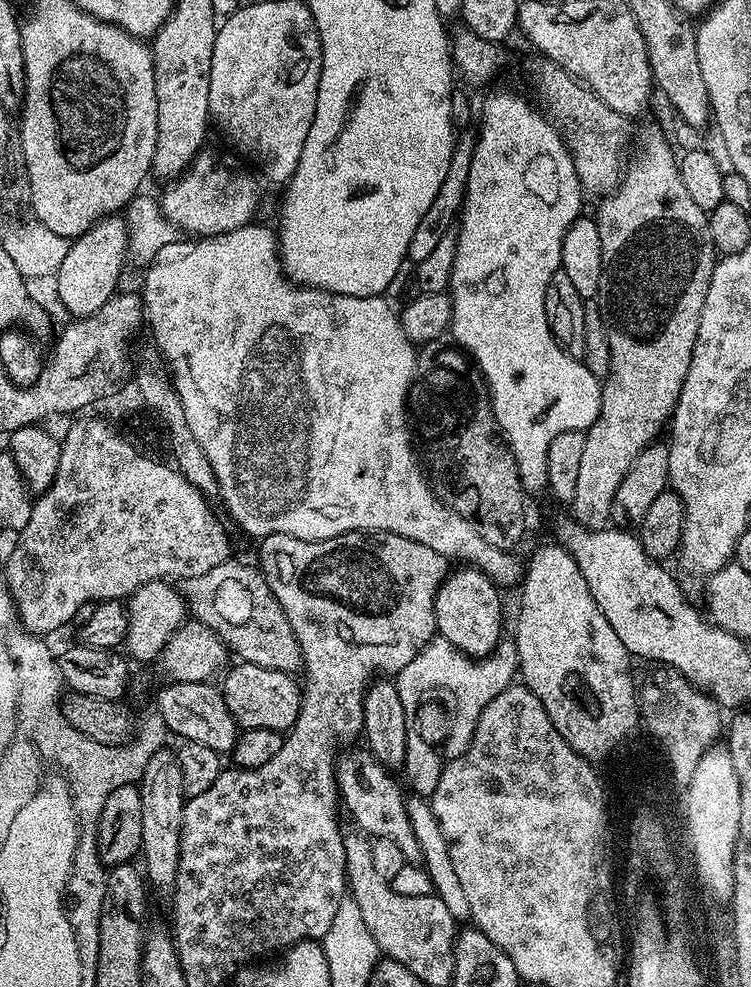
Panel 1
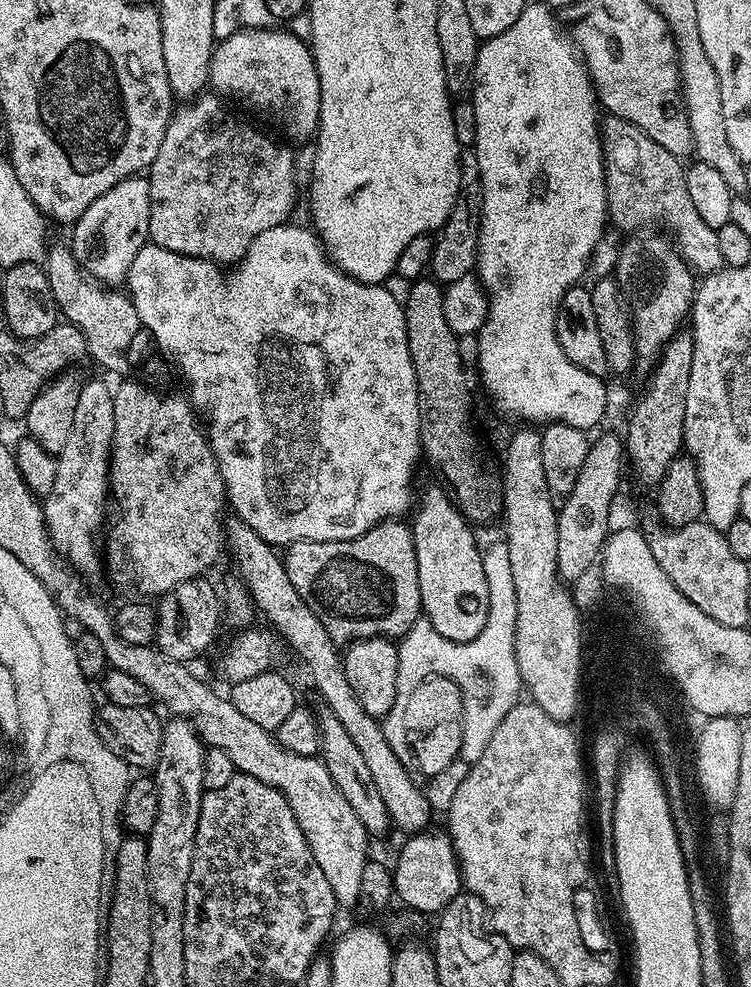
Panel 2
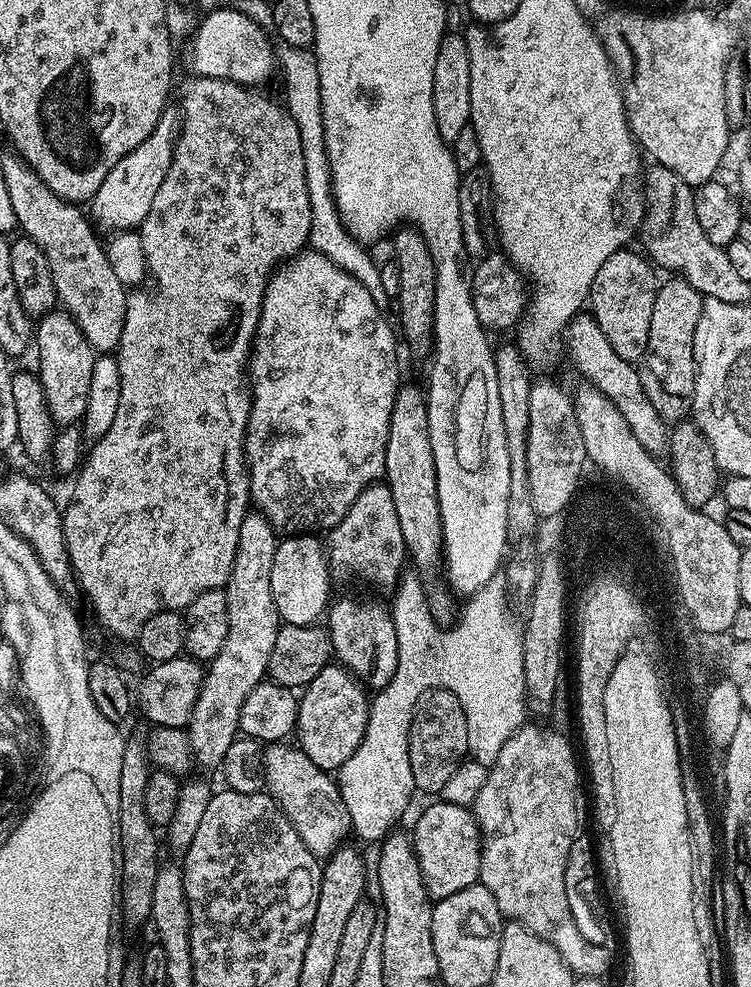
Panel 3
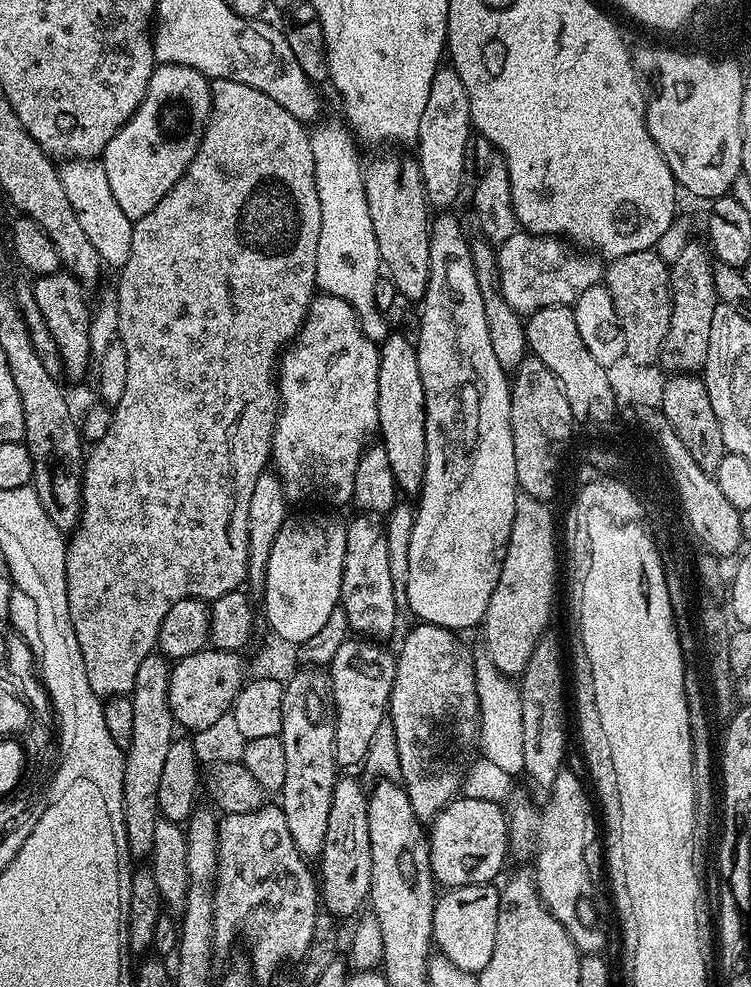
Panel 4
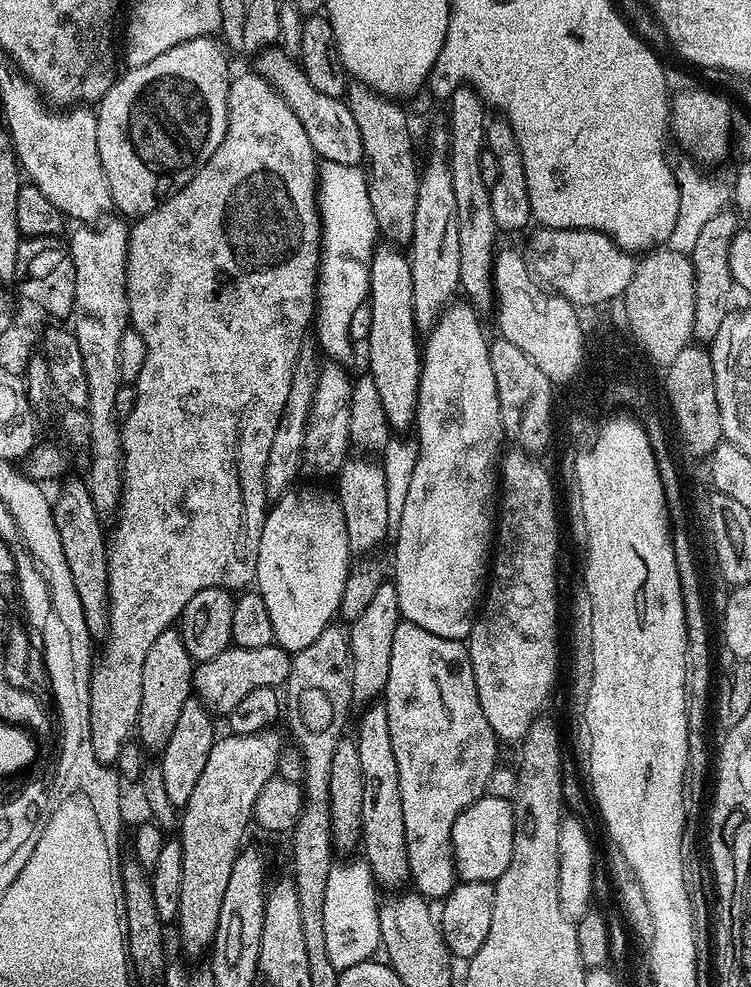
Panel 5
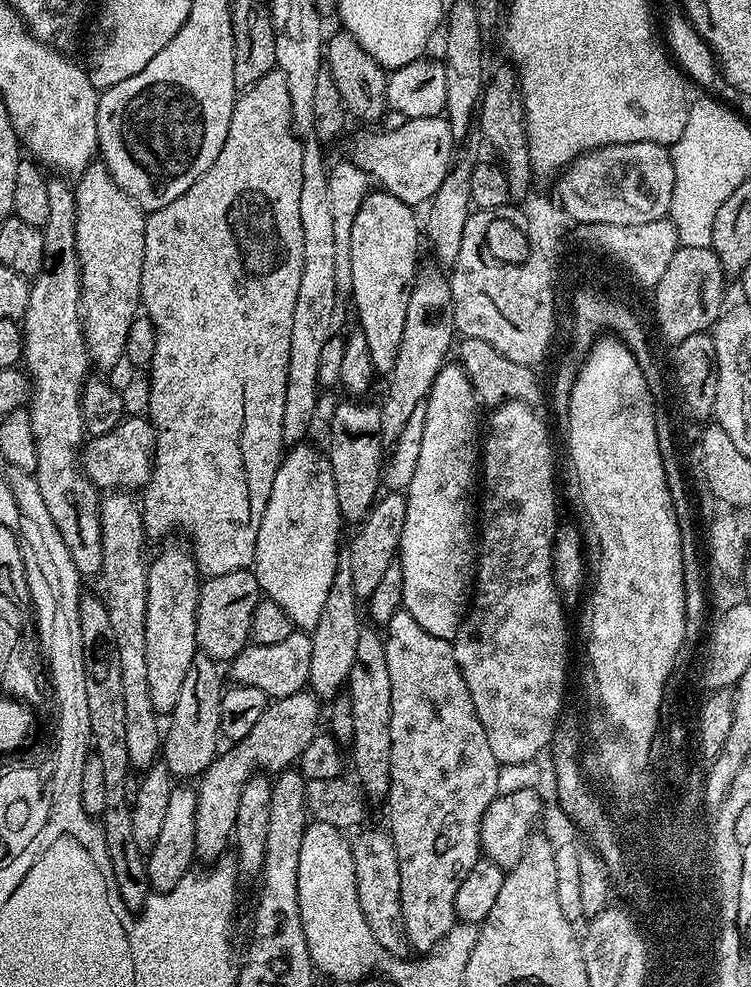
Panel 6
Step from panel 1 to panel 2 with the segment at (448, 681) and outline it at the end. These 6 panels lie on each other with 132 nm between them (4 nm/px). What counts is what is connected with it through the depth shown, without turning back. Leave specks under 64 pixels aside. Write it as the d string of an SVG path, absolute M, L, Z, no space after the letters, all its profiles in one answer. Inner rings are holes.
M507 543L492 544L483 549L486 582L490 586L490 610L486 626L478 638L470 642L454 642L442 638L438 630L426 618L417 620L416 625L405 632L398 647L398 687L400 692L418 688L422 678L442 674L458 686L464 703L464 731L476 732L474 752L480 756L490 746L494 730L502 726L502 718L522 696L522 681L516 657L516 619L518 618L518 594L514 590L514 574L510 571L510 550Z

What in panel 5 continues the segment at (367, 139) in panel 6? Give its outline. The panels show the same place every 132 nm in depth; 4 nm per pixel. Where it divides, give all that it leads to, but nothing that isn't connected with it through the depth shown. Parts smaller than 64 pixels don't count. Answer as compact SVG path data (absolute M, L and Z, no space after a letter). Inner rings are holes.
M269 46L260 52L254 61L254 71L276 87L290 110L294 110L294 118L302 122L302 130L306 130L306 138L310 138L310 146L314 146L321 161L359 165L364 160L358 122L354 122L354 114L350 114L347 103L341 97L322 94L322 90L317 90L310 78L306 78L304 69L283 47Z

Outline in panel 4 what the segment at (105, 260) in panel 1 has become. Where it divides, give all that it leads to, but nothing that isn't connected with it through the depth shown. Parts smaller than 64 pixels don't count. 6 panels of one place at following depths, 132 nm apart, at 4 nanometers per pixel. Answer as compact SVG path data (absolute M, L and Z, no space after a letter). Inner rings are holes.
M160 64L152 73L146 98L127 124L121 126L118 134L114 134L102 153L106 178L110 178L110 190L114 190L114 199L118 201L118 206L122 206L122 214L126 214L126 218L135 222L150 214L150 210L154 210L160 199L176 185L198 150L211 113L212 85L209 77L181 64Z

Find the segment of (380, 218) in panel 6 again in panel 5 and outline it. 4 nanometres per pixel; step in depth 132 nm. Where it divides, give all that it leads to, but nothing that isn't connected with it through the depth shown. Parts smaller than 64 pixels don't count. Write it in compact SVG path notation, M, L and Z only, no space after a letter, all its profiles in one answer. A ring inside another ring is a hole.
M384 242L372 253L367 299L371 325L366 348L367 371L374 378L374 386L378 386L388 425L402 434L406 432L406 428L411 429L416 422L422 348L419 343L416 345L418 333L414 322L414 278L410 278L408 256L399 251L403 252L399 247Z

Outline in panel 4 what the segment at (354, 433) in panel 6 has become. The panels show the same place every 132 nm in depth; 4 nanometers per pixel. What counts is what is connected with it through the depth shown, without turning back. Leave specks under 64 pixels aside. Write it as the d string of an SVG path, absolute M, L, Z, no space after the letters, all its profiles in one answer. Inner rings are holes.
M356 514L346 527L346 554L342 566L339 607L346 610L349 629L357 637L388 642L396 632L396 592L398 585L390 574L388 534L383 523L368 514Z

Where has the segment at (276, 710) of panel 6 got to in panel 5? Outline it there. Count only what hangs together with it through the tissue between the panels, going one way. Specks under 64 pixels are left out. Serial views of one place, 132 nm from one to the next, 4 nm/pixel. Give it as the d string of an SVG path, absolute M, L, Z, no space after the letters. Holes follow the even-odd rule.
M270 727L245 736L221 735L210 750L206 767L190 793L190 802L186 802L179 817L182 898L178 902L176 920L180 924L180 940L192 956L211 949L218 930L218 914L222 914L222 898L230 882L230 869L240 849L245 847L244 835L248 832L248 823L253 823L252 811L258 794L262 794L262 786L277 775L277 764L286 741L276 731Z

